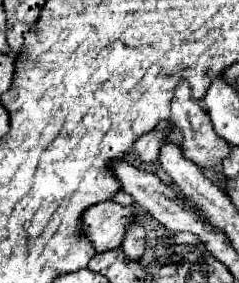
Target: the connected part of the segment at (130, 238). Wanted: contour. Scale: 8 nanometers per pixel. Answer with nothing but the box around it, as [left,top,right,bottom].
[121,225,145,261]

